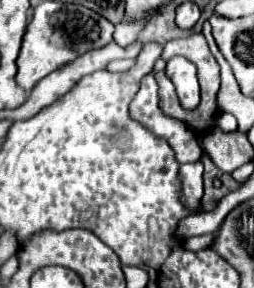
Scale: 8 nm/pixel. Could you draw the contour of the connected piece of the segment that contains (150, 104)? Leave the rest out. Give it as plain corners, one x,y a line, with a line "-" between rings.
147,74
141,80
139,92
135,94
133,102
129,104
129,114
135,122
141,122
149,132
157,134
157,138
165,138
169,146
173,148
177,162
197,162
203,154
199,140
193,132
187,130
187,126
175,118
165,116
159,110
159,96
157,96
157,82
153,74

